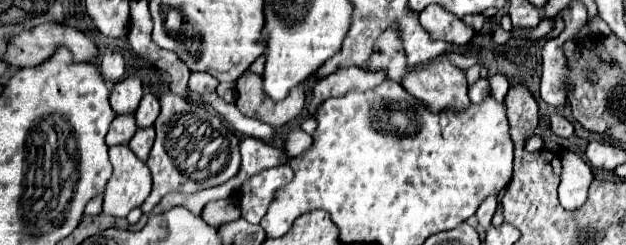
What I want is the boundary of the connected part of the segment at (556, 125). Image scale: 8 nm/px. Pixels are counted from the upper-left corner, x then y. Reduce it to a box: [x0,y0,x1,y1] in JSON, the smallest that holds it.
[549,113,573,137]

